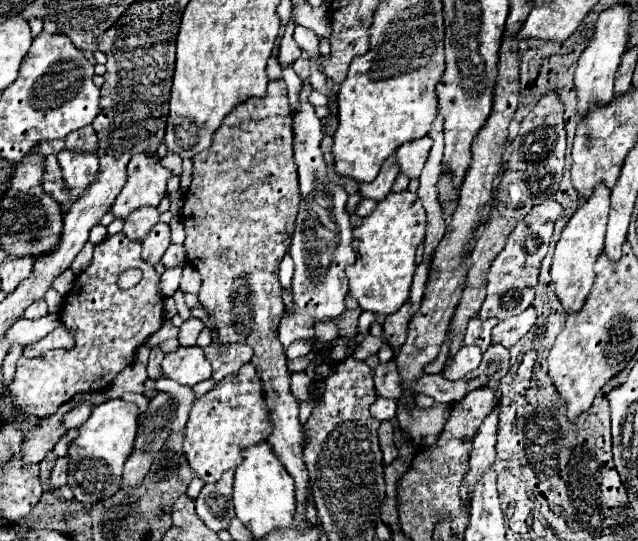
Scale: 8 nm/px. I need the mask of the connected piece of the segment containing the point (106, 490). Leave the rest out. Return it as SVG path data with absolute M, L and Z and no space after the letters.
M122 398L98 404L90 418L78 428L78 436L68 442L68 486L74 498L84 504L94 504L110 498L120 488L122 464L132 452L138 428L138 406Z

